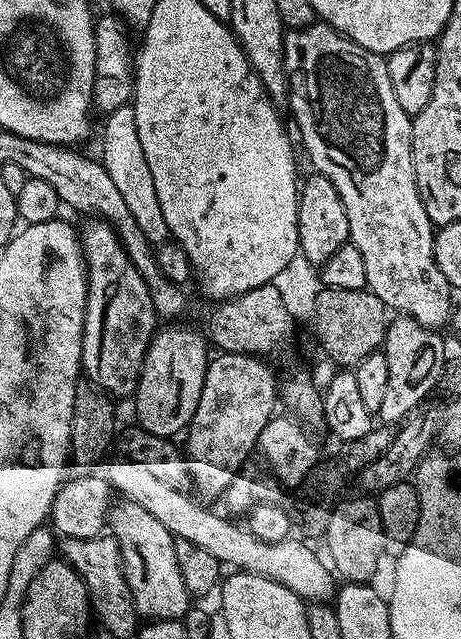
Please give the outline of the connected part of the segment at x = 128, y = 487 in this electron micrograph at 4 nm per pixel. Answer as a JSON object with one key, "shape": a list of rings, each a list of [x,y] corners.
{"shape":[[[124,457],[110,458],[104,464],[103,474],[109,486],[118,496],[128,502],[143,505],[147,513],[152,513],[163,526],[173,534],[174,539],[191,541],[191,545],[199,545],[199,549],[211,553],[226,568],[245,571],[249,575],[267,577],[271,581],[279,581],[279,585],[287,585],[291,593],[309,603],[324,603],[335,595],[334,572],[324,558],[321,559],[304,543],[304,538],[290,537],[278,543],[261,541],[249,531],[248,526],[241,527],[232,518],[224,519],[213,511],[208,511],[204,502],[198,501],[192,494],[170,489],[164,481],[159,481],[137,461]]]}

